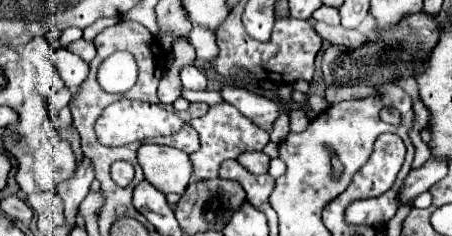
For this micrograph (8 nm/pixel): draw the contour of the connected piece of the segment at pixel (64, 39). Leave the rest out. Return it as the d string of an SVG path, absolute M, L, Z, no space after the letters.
M67 28L67 30L61 32L61 38L59 38L59 44L61 44L61 46L53 46L53 48L55 48L55 50L57 50L57 48L65 48L69 42L79 40L81 36L83 36L83 30L79 30L79 28Z

